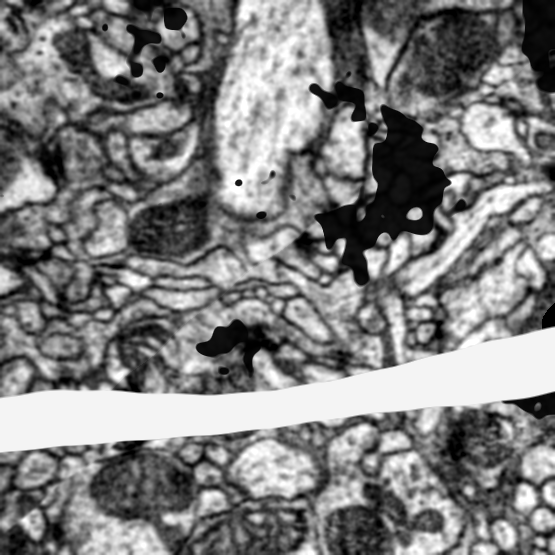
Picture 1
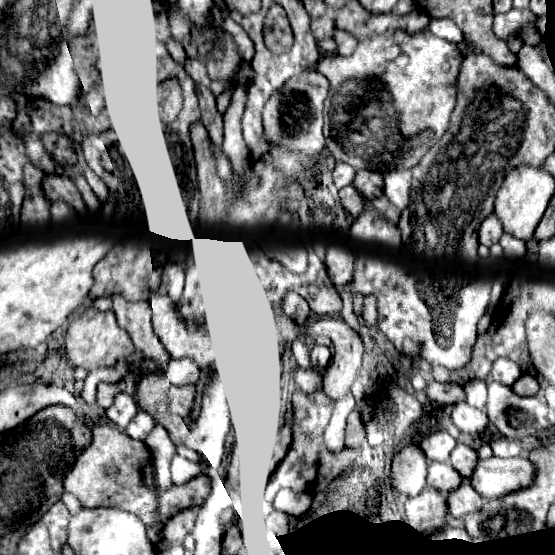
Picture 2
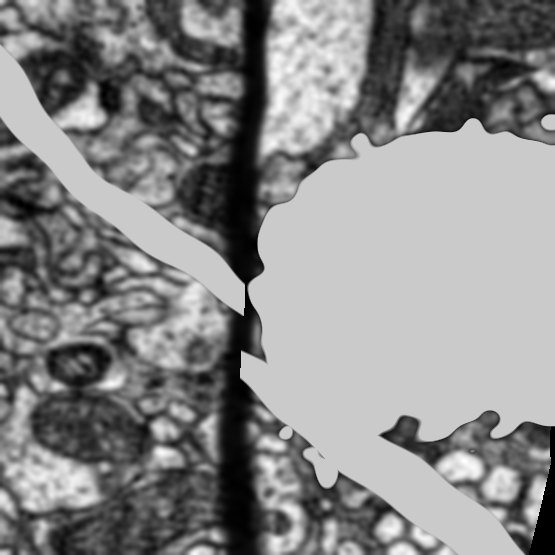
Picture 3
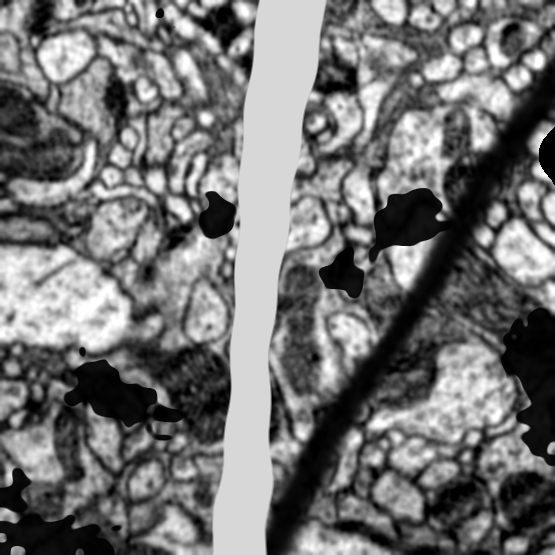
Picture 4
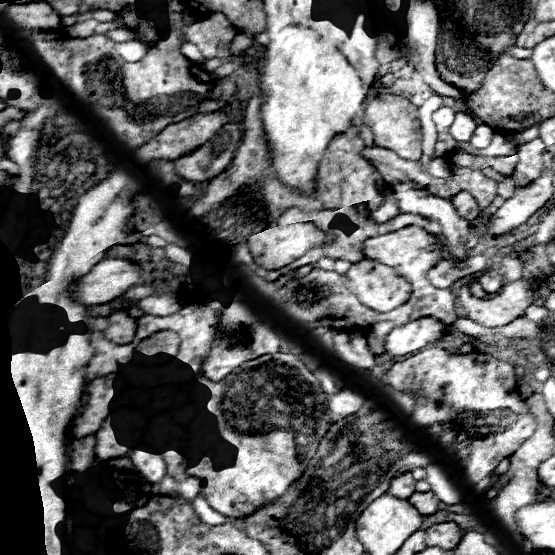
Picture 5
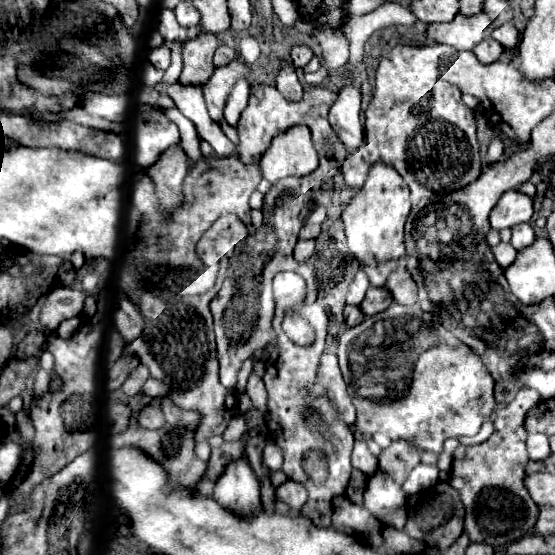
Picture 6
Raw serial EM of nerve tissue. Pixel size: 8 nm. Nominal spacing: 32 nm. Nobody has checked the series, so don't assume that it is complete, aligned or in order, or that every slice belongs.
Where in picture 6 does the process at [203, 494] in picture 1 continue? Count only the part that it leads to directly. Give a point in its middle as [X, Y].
[400, 286]

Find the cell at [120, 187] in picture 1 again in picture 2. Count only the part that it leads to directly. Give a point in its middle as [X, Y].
[98, 187]

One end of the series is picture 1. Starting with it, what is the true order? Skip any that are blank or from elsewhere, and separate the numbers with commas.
1, 3, 2, 5, 4, 6

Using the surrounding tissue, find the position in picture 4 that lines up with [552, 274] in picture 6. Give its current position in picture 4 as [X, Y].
[539, 252]

